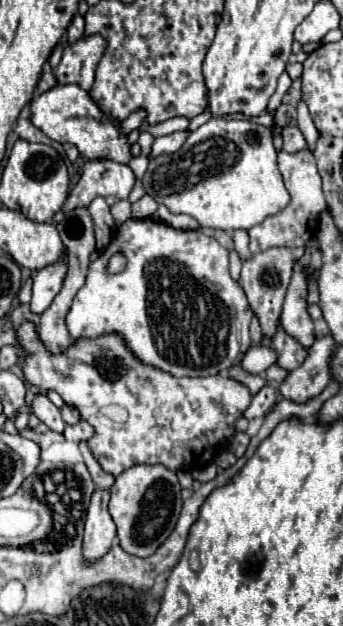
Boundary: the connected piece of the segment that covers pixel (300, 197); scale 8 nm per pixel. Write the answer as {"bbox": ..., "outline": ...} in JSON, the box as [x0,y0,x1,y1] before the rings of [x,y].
{"bbox":[250,149,326,253],"outline":[[[284,149],[278,151],[278,169],[284,177],[284,185],[290,193],[290,203],[276,215],[266,217],[260,225],[254,225],[250,235],[250,251],[260,253],[268,247],[302,247],[306,245],[314,233],[316,233],[316,219],[318,213],[326,209],[324,193],[322,193],[322,181],[316,169],[316,161],[310,149],[302,149],[298,153],[286,153]]]}

